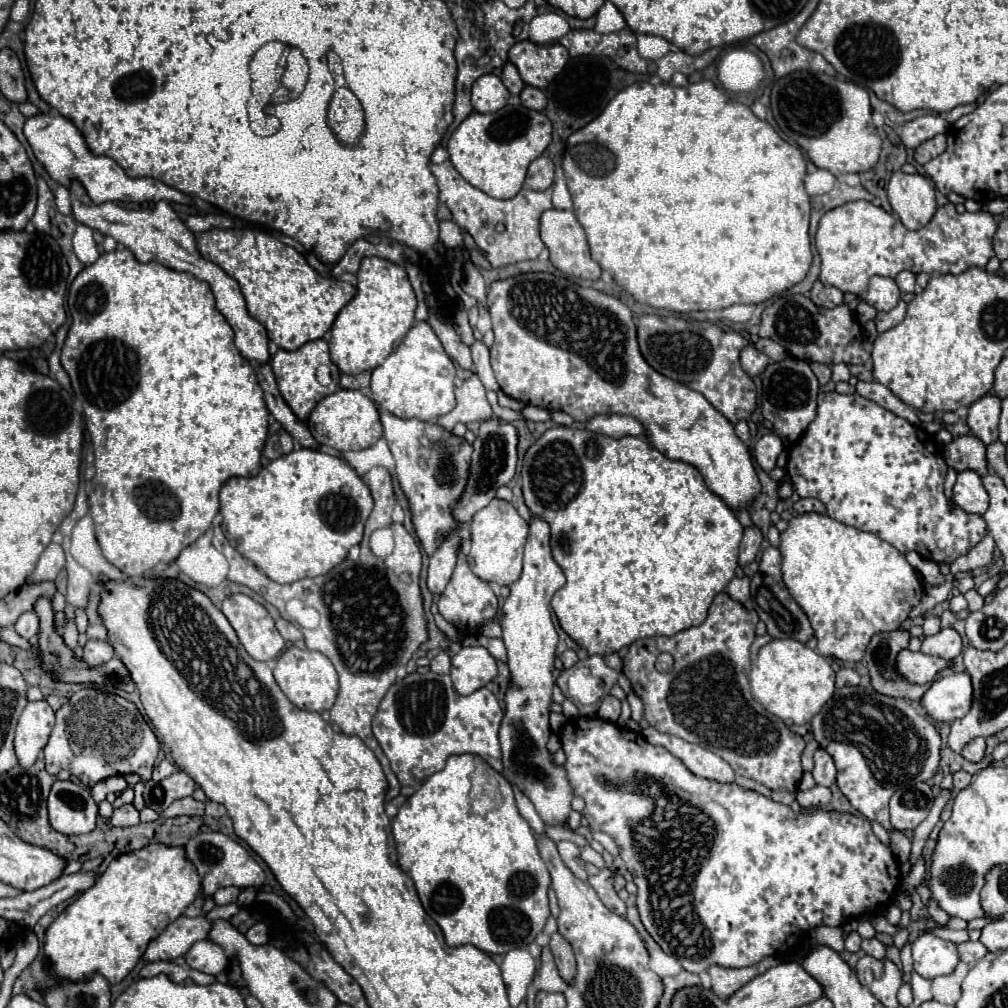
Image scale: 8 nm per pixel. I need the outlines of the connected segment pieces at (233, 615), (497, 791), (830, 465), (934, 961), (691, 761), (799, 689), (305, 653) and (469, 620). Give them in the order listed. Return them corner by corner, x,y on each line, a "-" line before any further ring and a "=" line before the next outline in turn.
234,594
222,602
220,610
236,630
240,644
254,660
268,662
282,654
284,640
262,604
244,594
=
462,754
462,756
452,756
448,758
444,770
432,774
410,798
408,802
398,810
394,822
392,822
392,834
396,840
396,852
398,852
398,866
414,880
416,892
420,896
420,902
424,906
424,910
428,912
428,916
432,920
436,920
436,924
442,928
444,940
448,946
464,946
464,944
472,944
476,948
480,948
486,954
506,954
514,948
526,948
544,928
546,918
550,916
550,908
548,908
548,888
550,888
550,874
548,868
544,866
538,848
536,848
536,838
528,826
528,822
520,816
516,802
514,802
514,794
512,788
508,784
508,780
494,772
480,756
474,754
=
822,392
818,396
818,414
804,436
790,448
786,464
786,474
794,490
802,498
818,498
826,506
830,518
862,532
870,532
898,548
902,554
914,550
936,564
952,564
986,536
982,516
968,514
958,506
950,510
944,496
946,472
948,466
940,446
922,428
860,394
848,396
838,392
=
924,934
912,942
914,970
922,978
936,978
952,974
960,962
956,944
942,940
934,934
=
646,728
646,730
642,730
642,734
650,744
664,746
674,756
678,756
692,774
710,778
716,782
734,782
734,770
728,766
728,762
724,762
714,752
710,752
698,744
690,744
678,736
662,734
656,728
=
786,638
772,640
758,652
750,670
750,694
770,712
792,724
808,724
834,694
834,670
824,656
806,644
=
288,648
284,654
276,660
274,666
274,678
280,686
280,690
288,696
292,704
298,708
310,710
310,712
324,712
330,710
336,702
338,694
338,674
332,666
332,662
314,650
300,650
300,648
=
462,552
458,554
458,564
456,564
456,570
448,584
448,592
442,592
442,596
438,600
438,610
450,624
454,624
456,628
462,628
462,632
478,632
478,626
484,620
490,620
496,616
498,600
496,600
494,592
490,590
490,586
484,580
480,580
478,576
472,574
472,570
466,562
466,556

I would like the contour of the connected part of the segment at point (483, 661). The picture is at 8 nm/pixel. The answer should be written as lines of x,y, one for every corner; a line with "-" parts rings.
480,646
462,648
456,654
456,662
452,656
450,678
454,682
454,688
462,696
468,696
478,688
486,686
494,676
496,676
496,660
490,656
486,648

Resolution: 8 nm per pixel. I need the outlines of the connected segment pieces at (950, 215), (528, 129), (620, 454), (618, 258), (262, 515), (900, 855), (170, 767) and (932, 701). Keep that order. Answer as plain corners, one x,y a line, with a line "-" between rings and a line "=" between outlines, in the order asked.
866,200
848,202
834,210
828,210
816,232
816,248
822,258
820,282
834,286
842,292
862,296
868,290
872,276
894,278
898,272
940,272
960,274
972,266
984,268
992,252
992,236
998,220
1004,216
992,216
986,212
964,212
958,214
954,204
946,204
936,210
928,226
920,230
906,230
904,224
888,214
884,208
874,206
=
508,104
492,114
472,112
450,136
448,154
450,162
462,178
472,182
472,186
492,194
492,198
508,200
522,190
530,162
544,154
550,142
552,124
544,112
528,110
520,104
=
556,426
556,428
550,428
540,440
536,440
524,456
522,490
524,490
526,506
530,508
532,514
542,516
546,522
550,522
552,554
566,576
566,586
562,586
552,598
552,610
562,630
572,640
576,640
582,648
588,650
588,654
608,656
608,654
618,652
624,646
630,646
634,640
640,640
640,638
672,636
692,626
700,626
706,620
706,614
708,614
708,608
714,596
726,590
738,566
738,544
742,540
744,528
738,522
736,512
704,484
702,474
692,464
668,460
664,454
660,454
652,444
644,440
646,438
632,438
632,436
614,440
614,438
608,438
608,436
602,436
602,434
584,430
584,428
=
702,80
688,86
652,86
650,82
636,82
624,88
608,102
608,106
602,110
598,118
594,118
584,128
576,130
566,140
562,168
566,174
568,190
574,200
574,214
586,232
592,258
602,266
602,270
614,276
618,286
628,290
642,304
672,312
722,310
732,304
758,304
802,282
810,270
810,198
804,190
806,160
802,156
802,150
798,146
784,142
766,120
758,120
748,106
730,100
710,80
=
300,448
272,460
254,478
230,478
220,490
220,514
228,542
252,560
268,578
290,584
308,576
322,576
342,564
352,546
362,540
364,524
372,512
372,494
356,470
340,456
=
890,830
888,834
890,834
892,852
898,858
898,862
902,864
910,856
910,838
904,832
900,832
900,830
=
162,760
156,768
154,768
152,773
152,780
154,782
160,782
160,780
164,780
164,778
168,778
172,772
176,770
176,766
174,764
170,764
168,760
=
950,672
936,680
924,694
922,704
926,712
938,722
954,722
970,712
974,698
972,678
964,672

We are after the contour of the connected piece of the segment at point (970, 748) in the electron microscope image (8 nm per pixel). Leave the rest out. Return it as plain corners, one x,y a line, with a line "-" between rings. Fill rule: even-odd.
974,738
970,740
964,750
962,750
962,756
974,764
982,762
984,760
984,754
986,754
986,740
984,738

